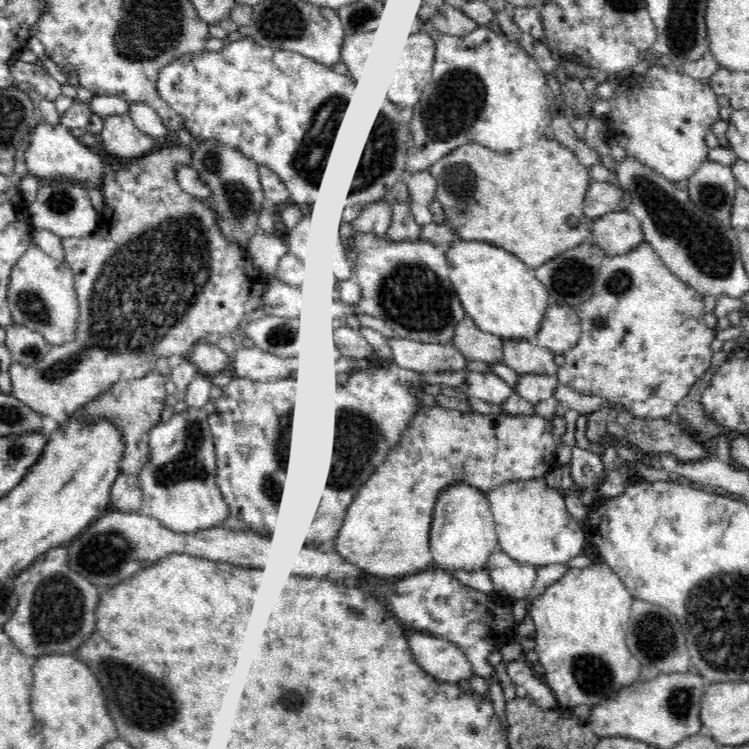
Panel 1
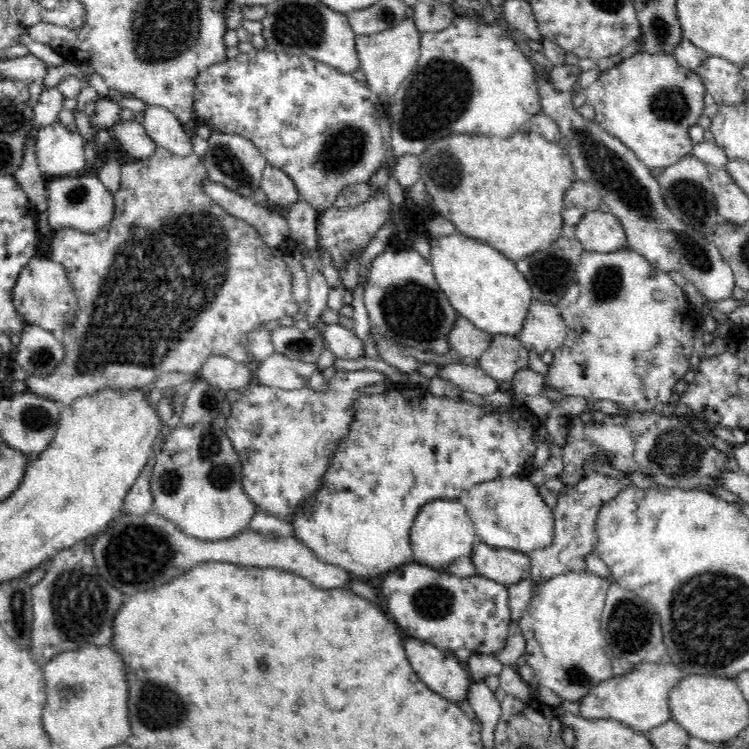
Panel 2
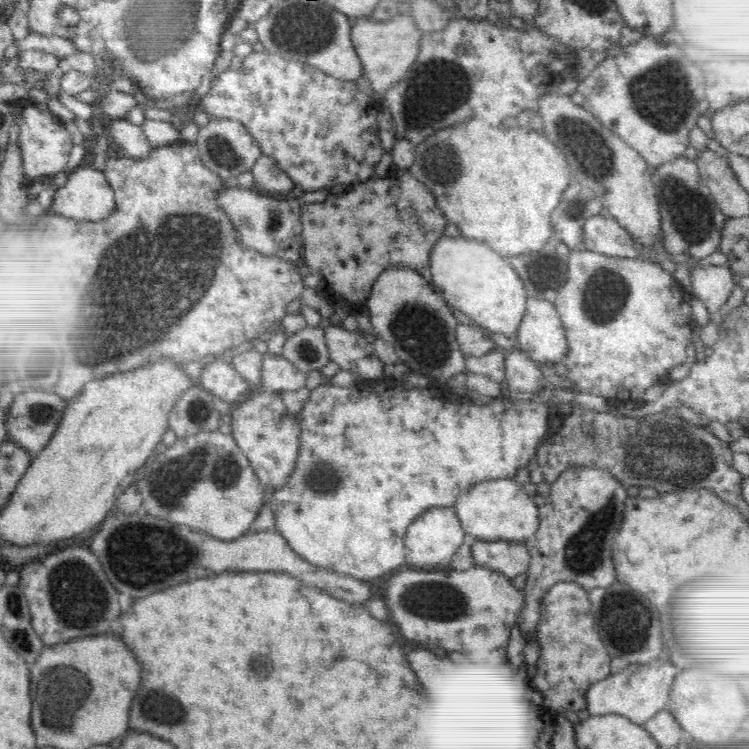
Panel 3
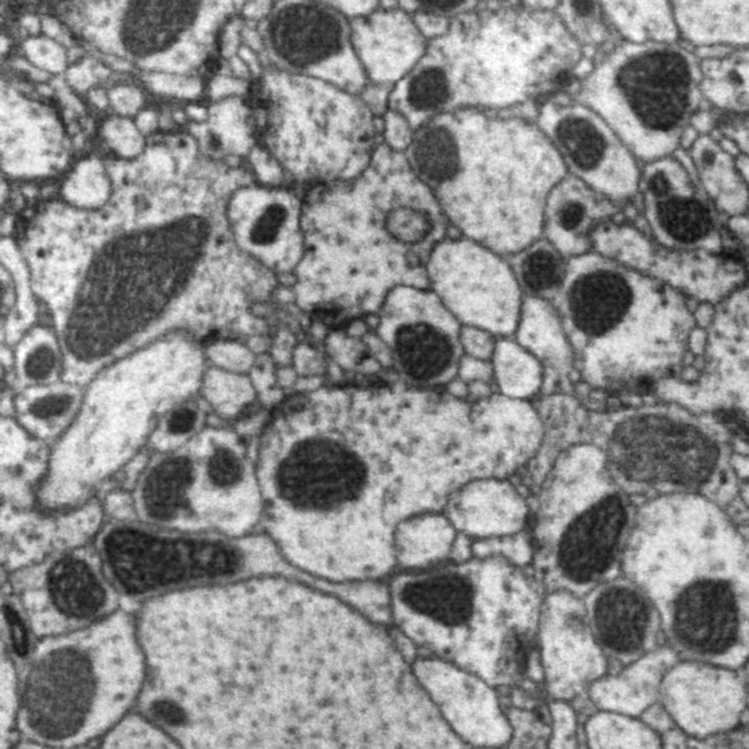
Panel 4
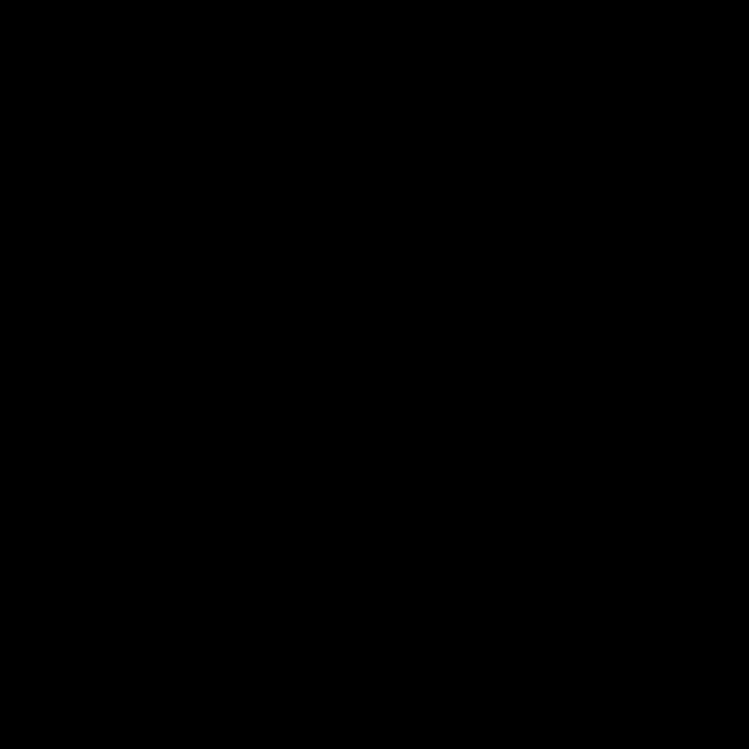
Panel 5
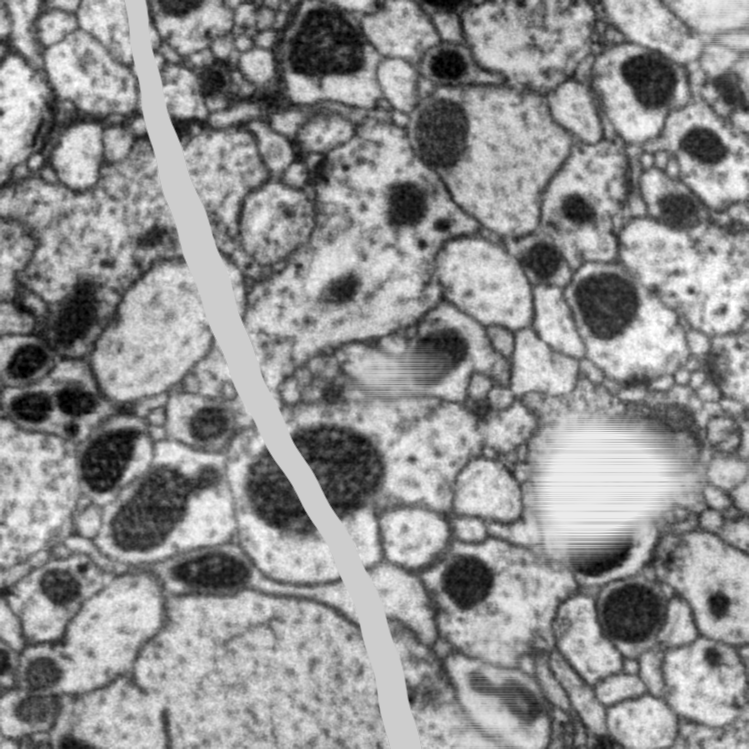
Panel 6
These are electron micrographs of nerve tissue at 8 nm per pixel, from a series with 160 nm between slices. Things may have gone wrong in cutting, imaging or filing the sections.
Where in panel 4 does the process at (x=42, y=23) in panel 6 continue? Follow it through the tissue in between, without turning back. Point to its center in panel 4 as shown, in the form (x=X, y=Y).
(x=43, y=52)

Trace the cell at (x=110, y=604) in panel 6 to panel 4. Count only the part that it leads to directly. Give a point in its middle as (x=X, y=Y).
(x=79, y=684)

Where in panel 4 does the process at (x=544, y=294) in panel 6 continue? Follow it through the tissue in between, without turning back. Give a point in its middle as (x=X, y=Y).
(x=540, y=332)

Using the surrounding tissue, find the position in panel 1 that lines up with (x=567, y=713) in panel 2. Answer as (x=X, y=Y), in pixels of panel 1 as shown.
(x=586, y=717)

